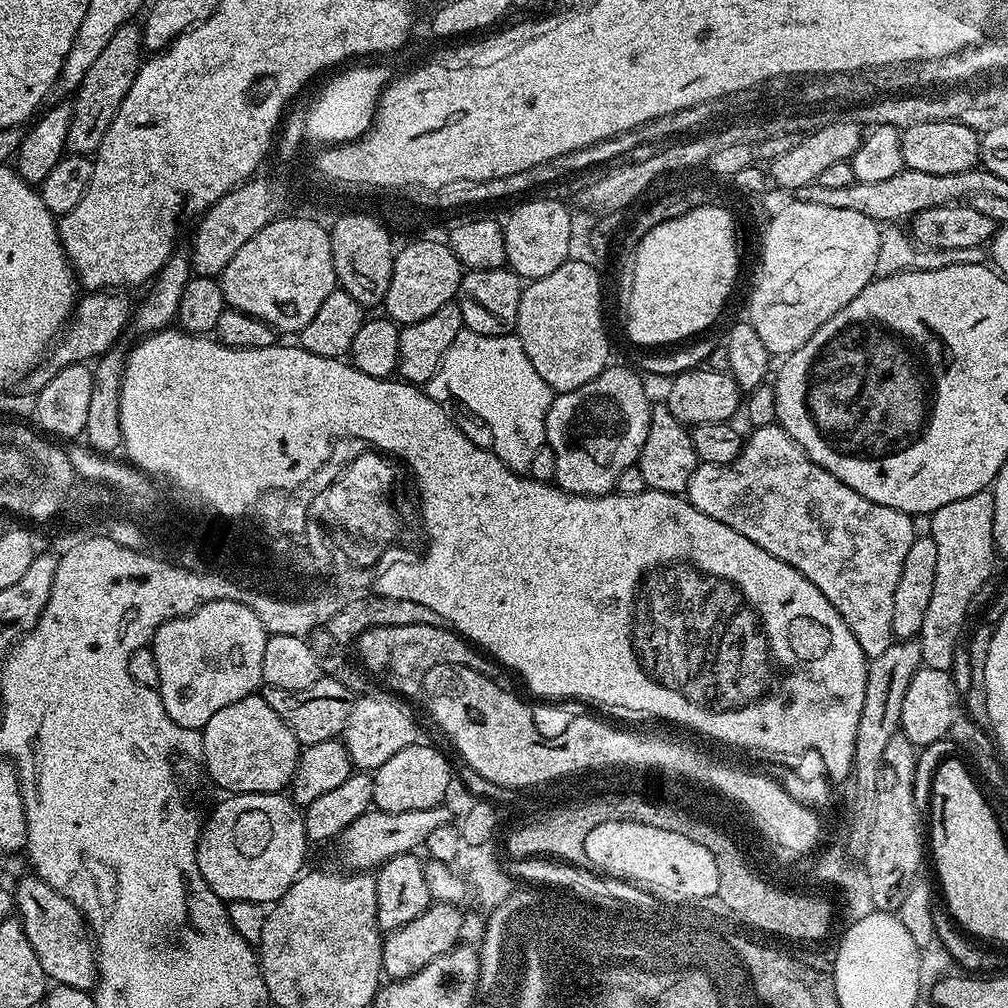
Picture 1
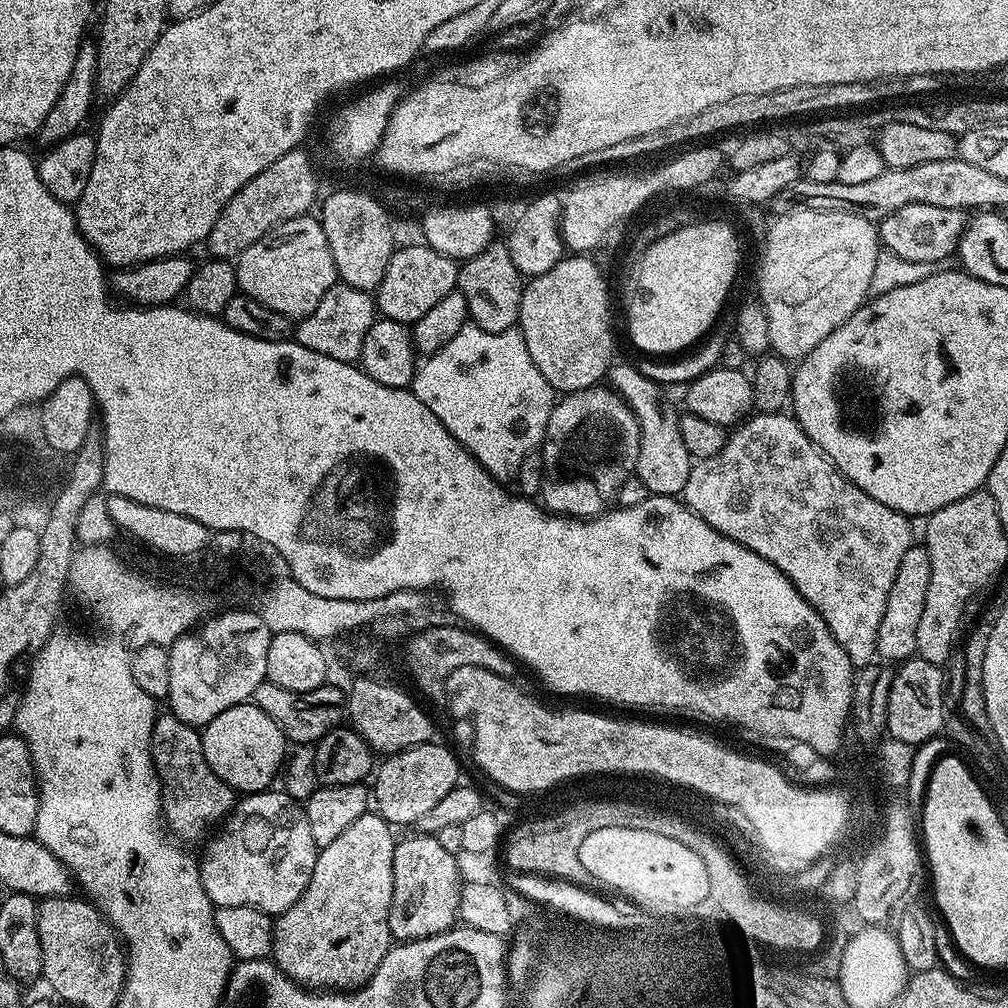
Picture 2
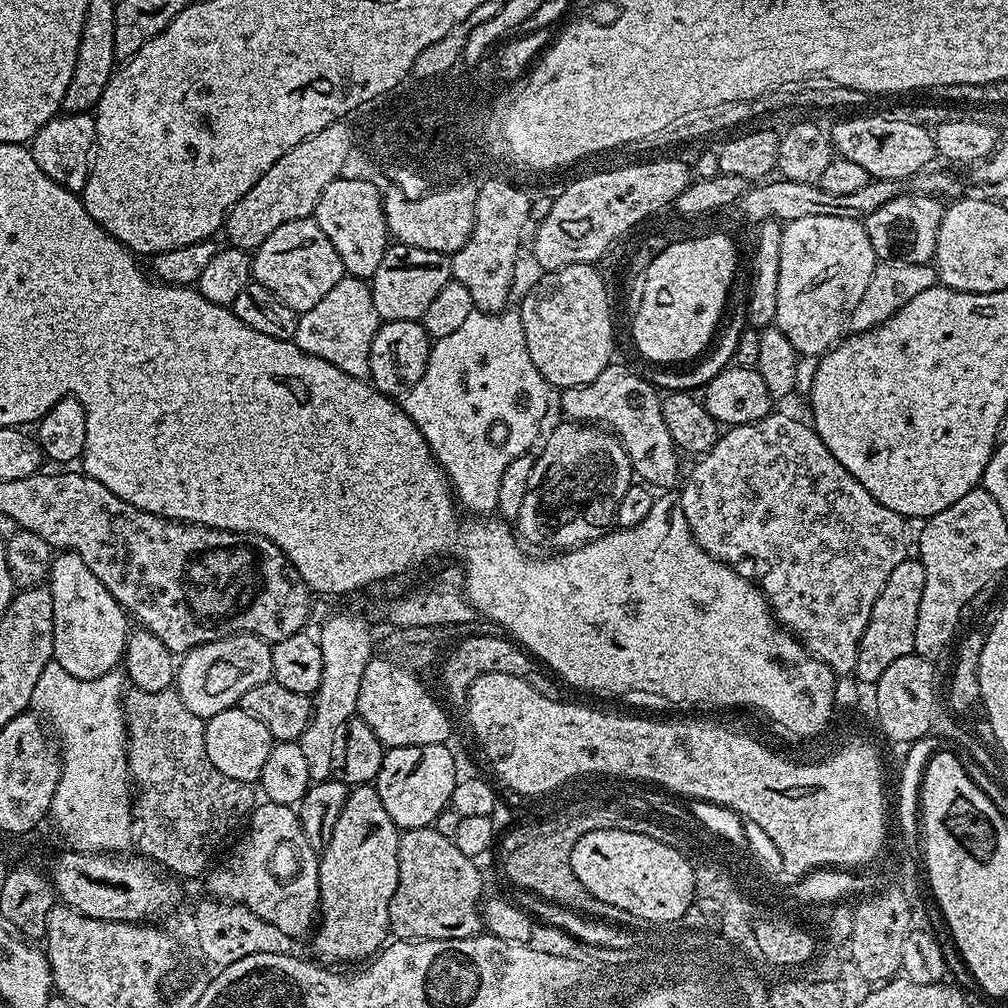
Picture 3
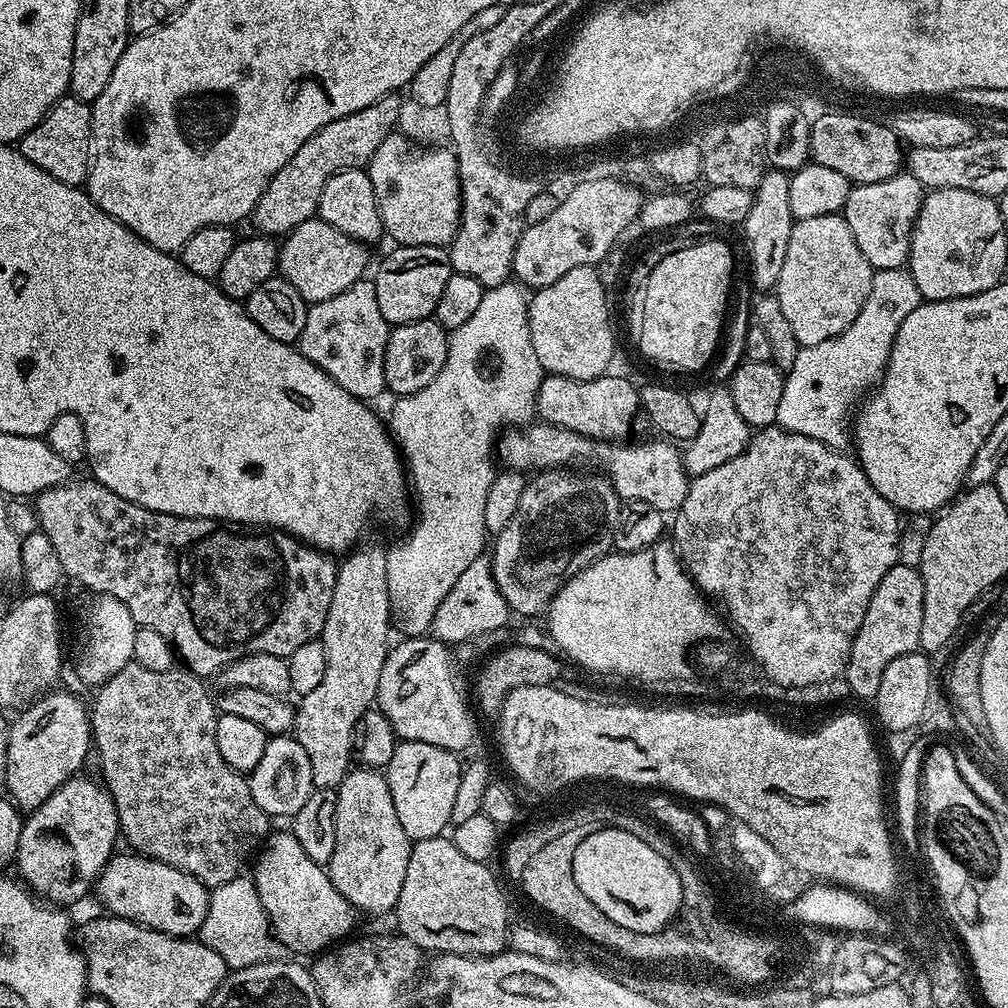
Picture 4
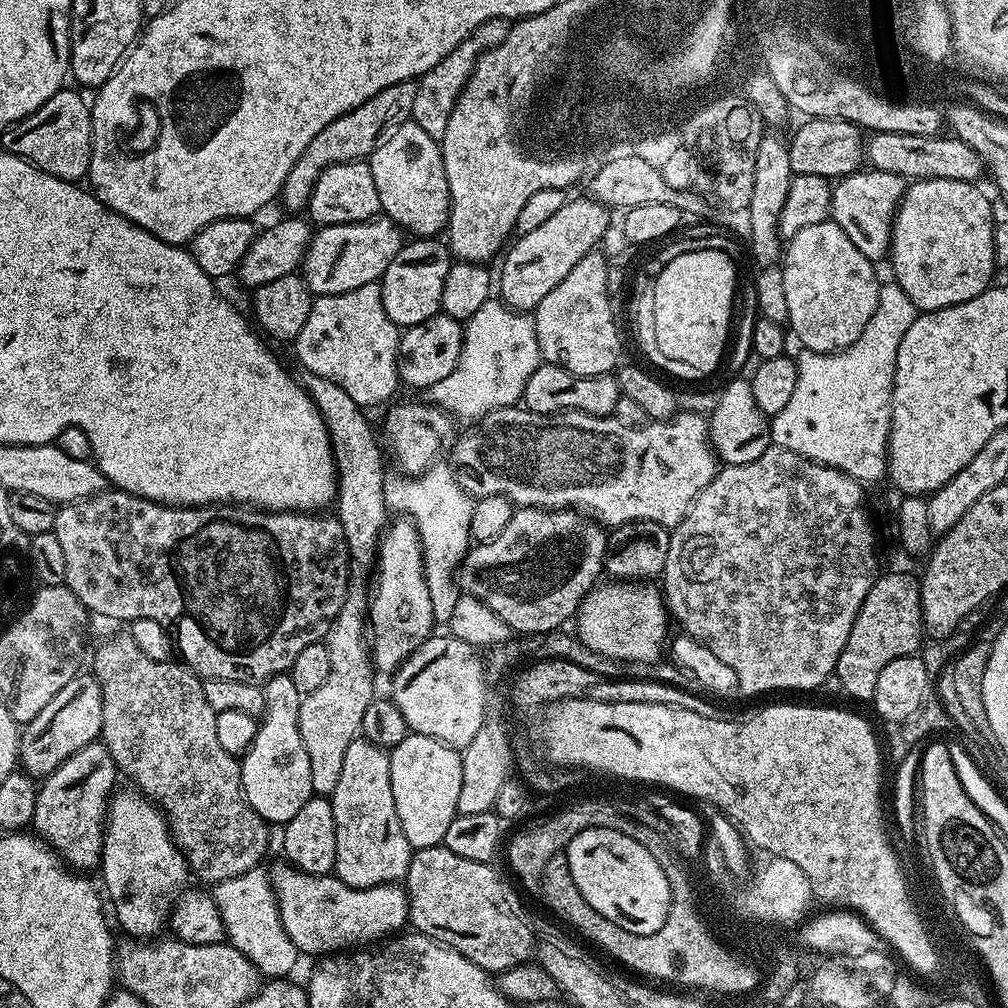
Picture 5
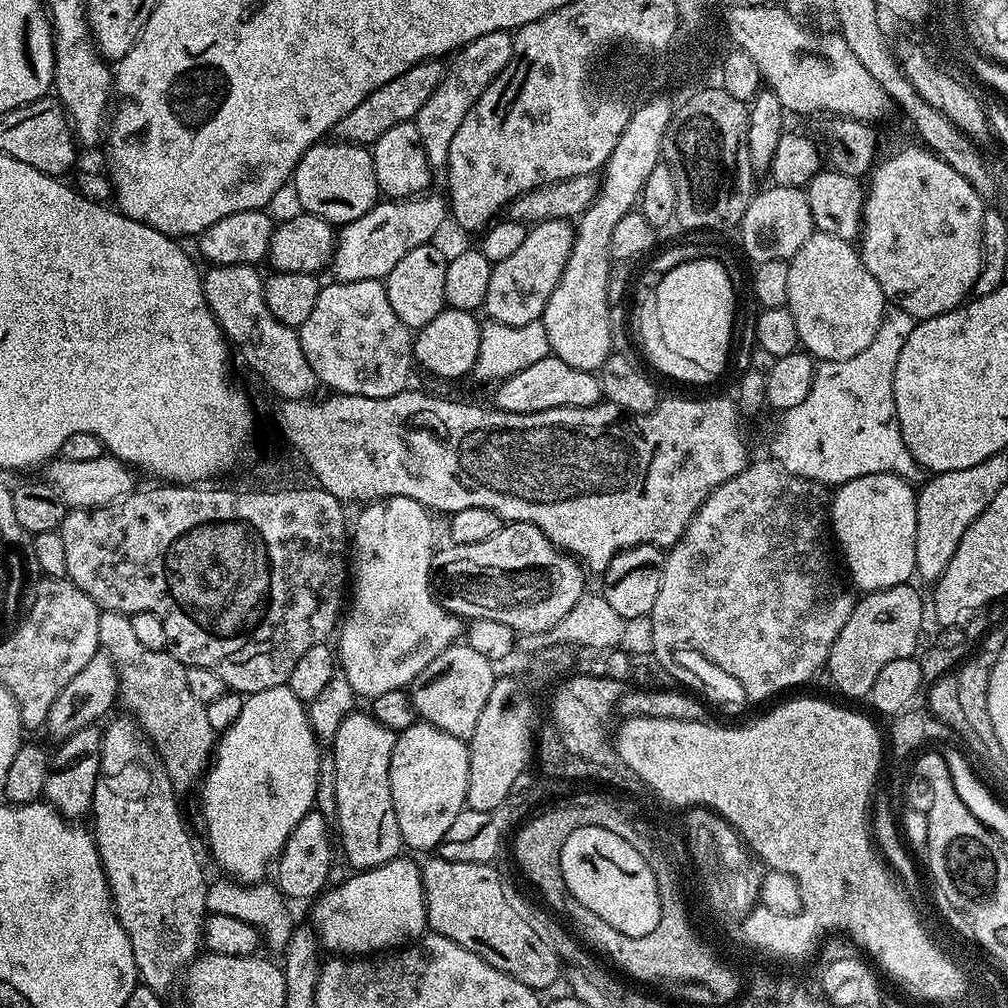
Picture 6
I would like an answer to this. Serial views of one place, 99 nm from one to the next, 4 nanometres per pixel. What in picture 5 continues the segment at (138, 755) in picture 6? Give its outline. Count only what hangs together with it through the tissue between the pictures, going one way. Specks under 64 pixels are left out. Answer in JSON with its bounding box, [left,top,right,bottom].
[98,791,189,938]

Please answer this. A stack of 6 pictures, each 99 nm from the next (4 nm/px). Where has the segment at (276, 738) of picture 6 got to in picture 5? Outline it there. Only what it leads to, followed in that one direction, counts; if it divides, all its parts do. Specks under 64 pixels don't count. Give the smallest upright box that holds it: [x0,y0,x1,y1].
[240,674,314,826]

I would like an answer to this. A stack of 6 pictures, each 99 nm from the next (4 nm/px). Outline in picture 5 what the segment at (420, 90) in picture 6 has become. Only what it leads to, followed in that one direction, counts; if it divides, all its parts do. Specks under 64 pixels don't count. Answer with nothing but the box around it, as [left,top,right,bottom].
[278,80,416,214]

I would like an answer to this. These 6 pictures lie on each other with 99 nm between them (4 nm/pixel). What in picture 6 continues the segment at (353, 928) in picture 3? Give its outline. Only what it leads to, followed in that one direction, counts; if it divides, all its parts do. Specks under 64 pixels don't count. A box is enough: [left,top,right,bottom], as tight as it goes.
[330,710,402,870]

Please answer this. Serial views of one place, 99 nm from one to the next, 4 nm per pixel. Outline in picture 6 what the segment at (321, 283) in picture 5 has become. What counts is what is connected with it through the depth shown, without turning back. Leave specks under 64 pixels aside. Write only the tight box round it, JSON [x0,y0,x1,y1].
[330,194,450,282]

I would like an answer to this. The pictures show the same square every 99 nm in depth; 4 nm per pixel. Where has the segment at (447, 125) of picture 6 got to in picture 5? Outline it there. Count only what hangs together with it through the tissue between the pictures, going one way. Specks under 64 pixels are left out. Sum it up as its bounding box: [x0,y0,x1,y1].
[411,18,509,142]

